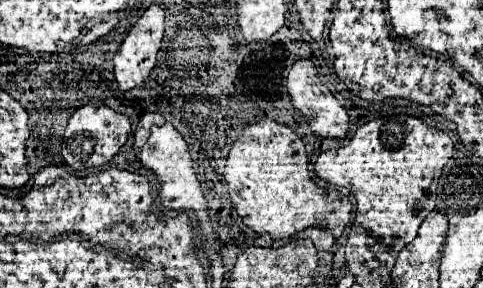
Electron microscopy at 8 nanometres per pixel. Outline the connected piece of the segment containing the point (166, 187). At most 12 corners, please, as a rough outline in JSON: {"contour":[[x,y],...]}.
{"contour":[[152,127],[138,153],[166,209],[208,217],[186,141]]}

